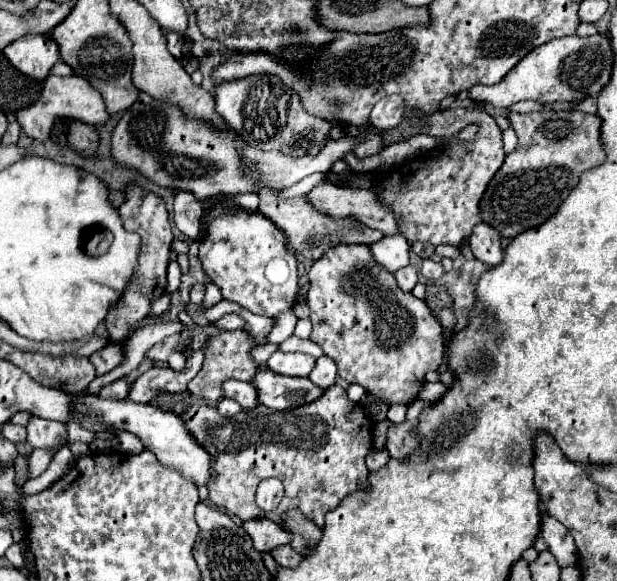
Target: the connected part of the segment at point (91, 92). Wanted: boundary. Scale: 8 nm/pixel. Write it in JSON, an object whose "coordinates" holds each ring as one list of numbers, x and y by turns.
{"coordinates":[[48,76,44,80,44,90,38,102,18,110,16,122,20,124,22,132,32,140,44,141,50,137,56,118,62,116,76,116,78,120,92,126,104,126,110,120,102,94,88,80,82,80,78,76]]}

